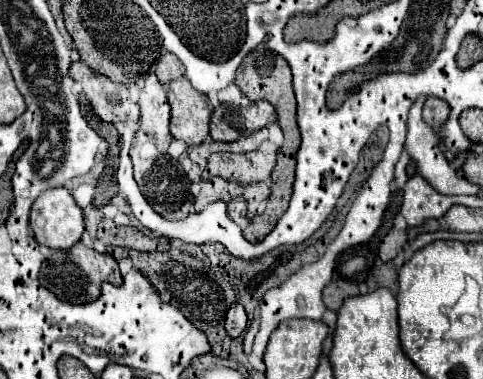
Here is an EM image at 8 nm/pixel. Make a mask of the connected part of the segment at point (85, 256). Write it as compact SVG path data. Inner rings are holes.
M82 242L74 244L70 250L54 250L50 256L48 266L44 266L44 278L40 278L42 284L60 300L64 302L92 302L100 298L100 284L104 280L122 282L122 276L118 272L118 264L110 254L100 254L92 248L86 248Z

